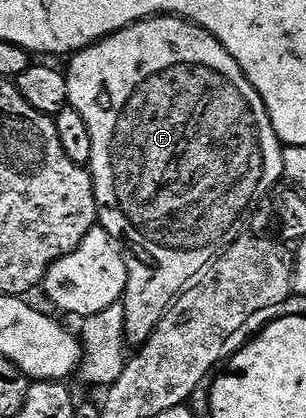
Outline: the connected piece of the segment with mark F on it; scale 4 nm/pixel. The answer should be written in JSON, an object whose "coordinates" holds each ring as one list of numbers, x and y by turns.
{"coordinates":[[151,16,148,20,140,20,138,24,132,24,113,36,97,41,90,48,84,48,76,53,68,64,69,70,64,73,69,95,68,107,83,114,83,122,87,122,87,130,91,130,91,162,87,167,89,175,93,177,93,189,97,194,99,224,107,230,111,239,123,246,127,253,129,284,126,286,123,299,125,338,130,345,143,346,153,337,153,332,174,300,224,252,228,252,246,231,241,219,245,215,246,217,250,215,249,207,259,203,280,180,283,180,285,176,283,145,275,134,263,98,259,98,259,94,251,86,245,71,235,62,235,58,227,54,224,46,210,32,189,20,182,20,179,16]]}

